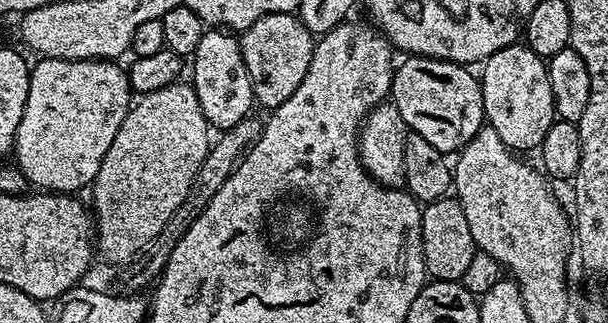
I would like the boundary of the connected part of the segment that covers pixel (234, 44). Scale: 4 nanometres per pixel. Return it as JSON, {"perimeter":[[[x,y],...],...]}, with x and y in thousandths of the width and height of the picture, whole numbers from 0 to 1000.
{"perimeter":[[[337,96],[326,155],[313,180],[316,238],[313,257],[326,291],[326,328],[350,399],[367,402],[391,390],[391,378],[410,368],[413,334],[418,334],[411,229],[401,201],[395,164],[395,127],[380,96]]]}

